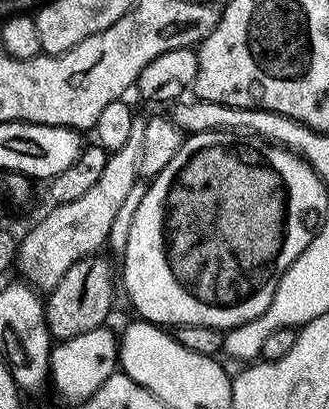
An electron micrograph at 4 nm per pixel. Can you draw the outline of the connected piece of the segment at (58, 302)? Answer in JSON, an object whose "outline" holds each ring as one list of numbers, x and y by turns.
{"outline":[[93,255,82,258,78,263,74,263,74,267,70,267,70,271,66,271,66,275,57,283,47,294,46,300,42,305,44,322,48,325,48,332,52,334,57,342,70,339,74,335,86,335,86,331,94,331,101,328,105,324,104,321,112,313,112,300,116,297,116,289,112,284,117,284,118,277,112,274,112,265,106,258,100,257,104,255]]}

